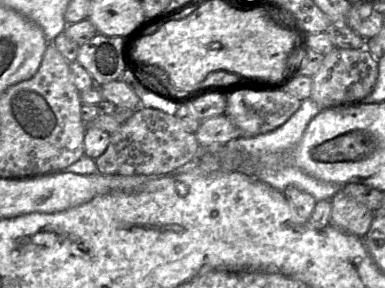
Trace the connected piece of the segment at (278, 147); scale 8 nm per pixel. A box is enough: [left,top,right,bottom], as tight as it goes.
[226,98,344,201]

